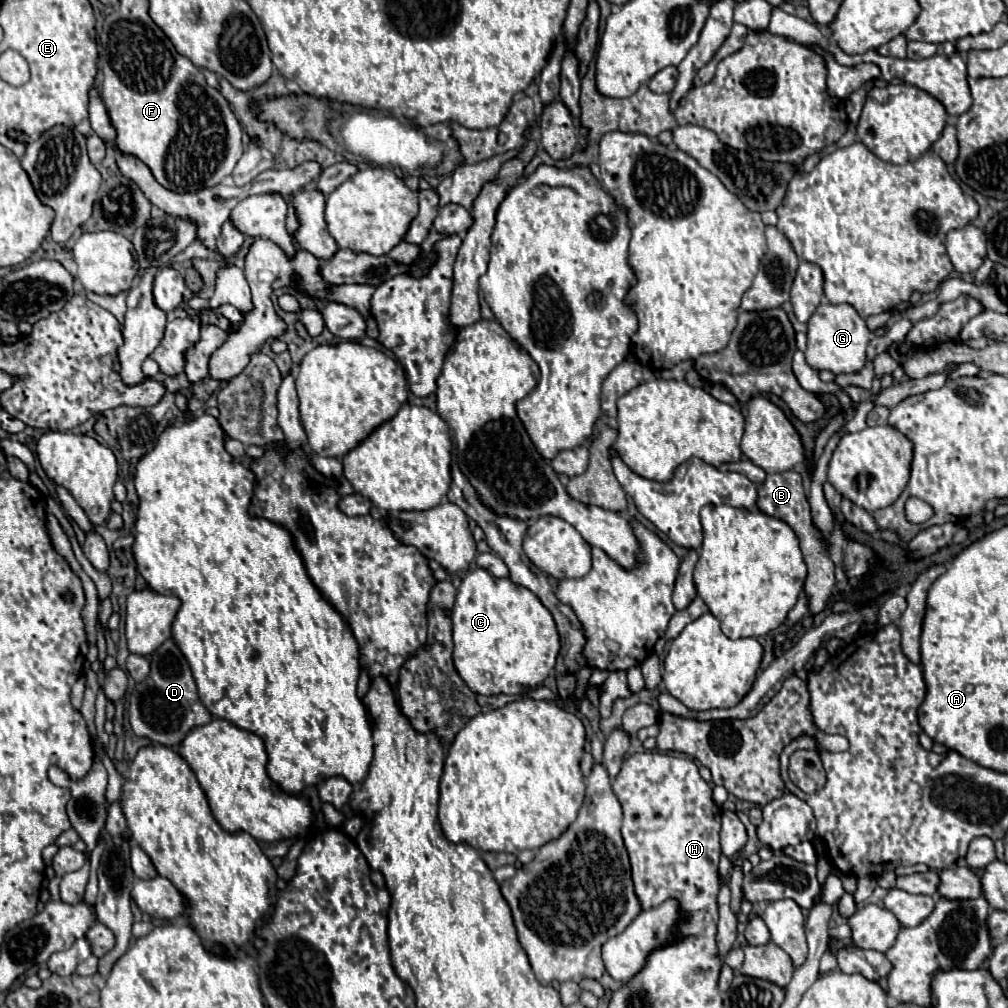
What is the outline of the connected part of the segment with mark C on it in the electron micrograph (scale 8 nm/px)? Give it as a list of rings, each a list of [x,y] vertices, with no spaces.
[[[477,567],[465,573],[455,605],[451,609],[453,619],[453,661],[473,693],[479,695],[519,695],[523,689],[533,689],[545,681],[545,677],[555,667],[555,659],[559,653],[559,635],[555,629],[555,621],[551,613],[543,607],[543,603],[529,589],[515,585],[511,579],[497,579],[489,571]]]

